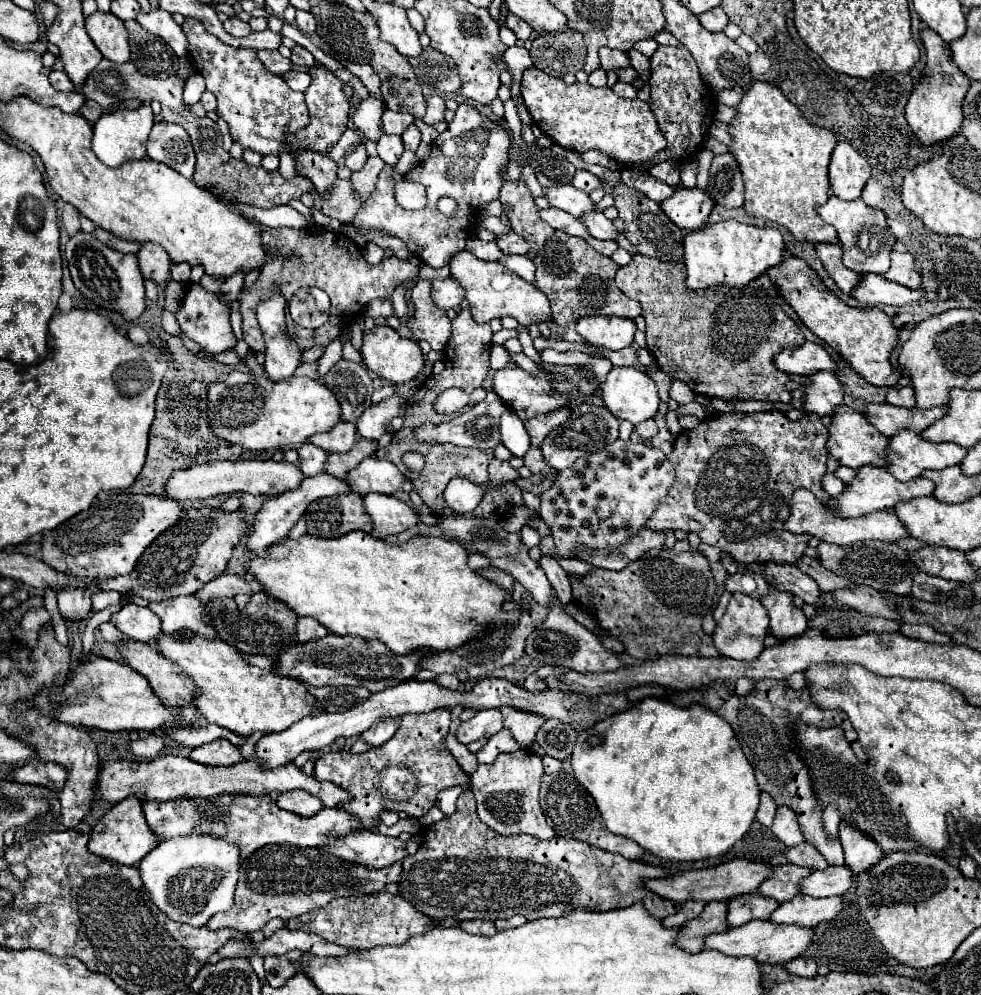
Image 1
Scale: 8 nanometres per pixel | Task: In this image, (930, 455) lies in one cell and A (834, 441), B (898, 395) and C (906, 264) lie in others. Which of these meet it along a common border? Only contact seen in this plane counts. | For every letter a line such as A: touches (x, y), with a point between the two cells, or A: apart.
A: touches (886, 452)
B: apart
C: apart

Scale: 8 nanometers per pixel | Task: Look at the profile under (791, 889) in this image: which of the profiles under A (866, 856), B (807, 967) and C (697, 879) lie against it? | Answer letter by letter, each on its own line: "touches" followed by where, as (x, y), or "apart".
A: apart
B: apart
C: touches (764, 879)

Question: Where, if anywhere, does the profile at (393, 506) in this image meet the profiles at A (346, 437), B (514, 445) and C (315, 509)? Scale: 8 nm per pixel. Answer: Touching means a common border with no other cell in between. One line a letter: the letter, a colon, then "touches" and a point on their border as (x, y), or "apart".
A: apart
B: apart
C: touches (367, 514)

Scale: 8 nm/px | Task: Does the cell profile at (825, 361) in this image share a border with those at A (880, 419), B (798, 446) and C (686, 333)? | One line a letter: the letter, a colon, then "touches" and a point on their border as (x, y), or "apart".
A: apart
B: apart
C: touches (781, 352)

